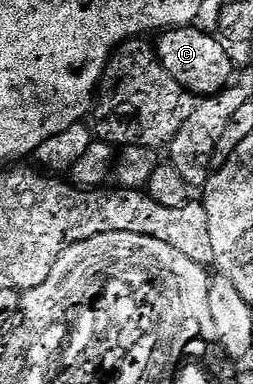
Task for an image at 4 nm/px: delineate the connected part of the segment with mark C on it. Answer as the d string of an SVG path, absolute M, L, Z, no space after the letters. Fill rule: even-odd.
M187 26L185 28L168 28L157 37L156 53L162 61L164 70L180 82L184 91L195 98L215 96L221 92L230 82L231 76L236 71L236 65L230 61L227 45L217 35L209 36L201 32L198 26Z

